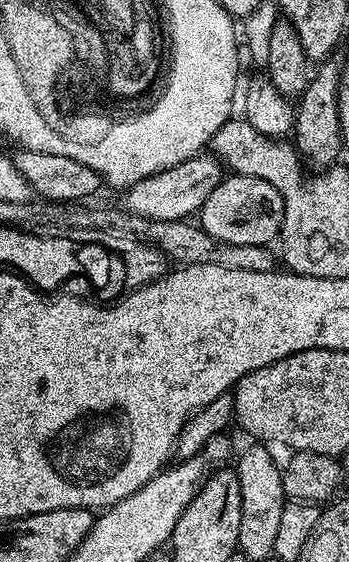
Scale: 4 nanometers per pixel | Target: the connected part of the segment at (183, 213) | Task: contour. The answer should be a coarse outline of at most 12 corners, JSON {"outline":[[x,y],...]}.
{"outline":[[190,158],[126,187],[122,209],[153,221],[198,215],[219,159]]}

